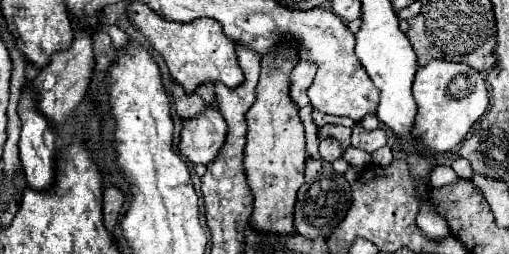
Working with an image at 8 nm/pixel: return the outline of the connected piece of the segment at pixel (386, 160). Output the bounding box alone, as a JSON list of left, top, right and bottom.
[372,145,394,167]

